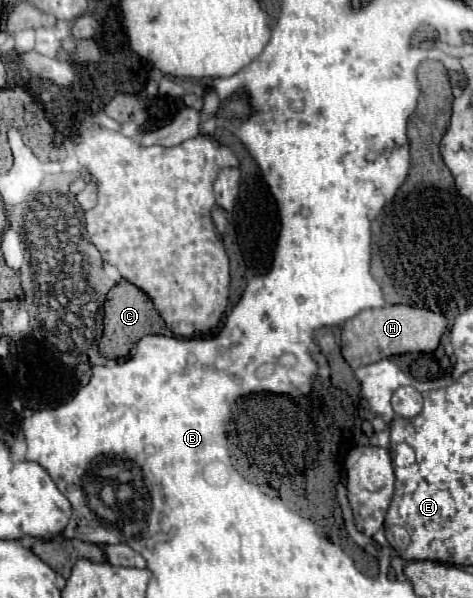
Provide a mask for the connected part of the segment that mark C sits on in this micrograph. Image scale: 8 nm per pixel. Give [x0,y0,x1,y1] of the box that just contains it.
[99,279,171,359]

